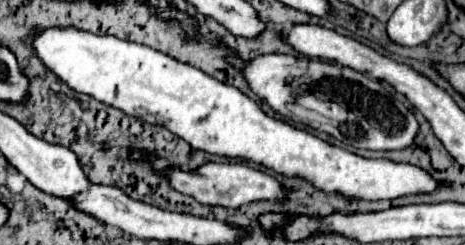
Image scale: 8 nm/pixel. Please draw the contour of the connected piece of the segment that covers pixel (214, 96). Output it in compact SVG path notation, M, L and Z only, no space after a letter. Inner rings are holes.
M48 28L36 36L34 48L46 68L72 90L90 94L148 124L164 126L172 134L184 138L194 150L252 160L286 178L304 178L316 190L336 192L350 200L396 200L402 196L434 192L444 184L432 180L432 174L420 166L382 158L362 158L332 146L306 130L298 130L284 120L272 118L238 88L222 84L198 68L178 62L150 46L76 28Z

